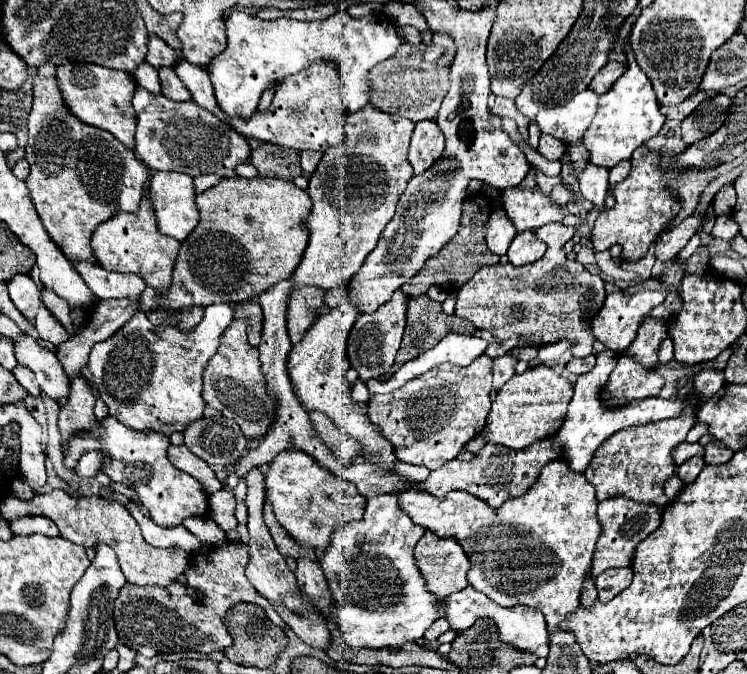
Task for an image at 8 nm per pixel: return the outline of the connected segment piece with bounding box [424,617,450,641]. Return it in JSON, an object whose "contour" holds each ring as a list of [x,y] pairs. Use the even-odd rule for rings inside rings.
{"contour":[[[440,617],[440,619],[436,619],[434,623],[432,623],[432,627],[424,633],[424,639],[428,639],[428,641],[436,641],[444,631],[448,631],[450,629],[450,625],[448,625],[448,619],[444,619],[444,617]]]}

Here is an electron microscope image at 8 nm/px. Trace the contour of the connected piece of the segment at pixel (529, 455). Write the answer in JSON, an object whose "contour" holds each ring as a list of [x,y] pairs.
{"contour":[[[552,439],[536,441],[524,449],[508,449],[504,445],[488,443],[476,453],[476,459],[472,459],[468,463],[452,459],[444,467],[432,471],[428,475],[428,479],[418,485],[420,485],[420,489],[426,489],[434,497],[444,497],[452,489],[462,489],[462,491],[468,491],[474,497],[486,501],[492,509],[498,509],[506,499],[526,493],[526,489],[536,481],[542,465],[546,465],[552,459],[562,459],[560,451],[552,447]]]}

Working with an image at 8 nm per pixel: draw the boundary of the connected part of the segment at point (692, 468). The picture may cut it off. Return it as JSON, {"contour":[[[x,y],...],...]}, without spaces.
{"contour":[[[692,457],[692,459],[688,459],[686,463],[682,463],[676,473],[678,473],[678,477],[680,477],[684,483],[692,483],[692,481],[698,477],[698,473],[702,471],[702,467],[704,467],[704,459],[702,459],[702,457]]]}

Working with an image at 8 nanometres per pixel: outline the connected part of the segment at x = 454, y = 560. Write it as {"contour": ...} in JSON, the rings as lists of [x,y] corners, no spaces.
{"contour":[[[426,531],[414,549],[414,557],[428,591],[436,597],[448,597],[468,585],[466,573],[470,561],[456,539],[440,539]]]}

